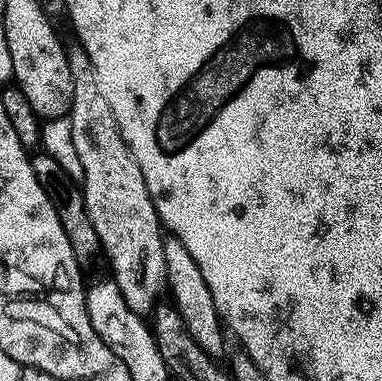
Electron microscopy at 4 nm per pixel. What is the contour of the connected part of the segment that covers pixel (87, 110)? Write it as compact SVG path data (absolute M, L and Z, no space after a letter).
M78 42L69 43L66 51L72 79L72 104L68 107L66 117L70 122L75 153L78 154L82 164L84 175L82 187L86 210L90 214L90 222L94 222L94 230L100 239L102 256L108 259L108 264L112 267L111 279L116 281L118 290L122 290L122 298L126 298L126 306L130 306L130 310L134 310L140 316L147 317L156 305L161 303L168 286L164 254L166 232L150 198L150 190L146 190L146 178L142 178L142 170L138 170L138 162L118 130L114 110L110 110L110 102L102 98L98 74L94 74L94 62L90 62L86 50Z

